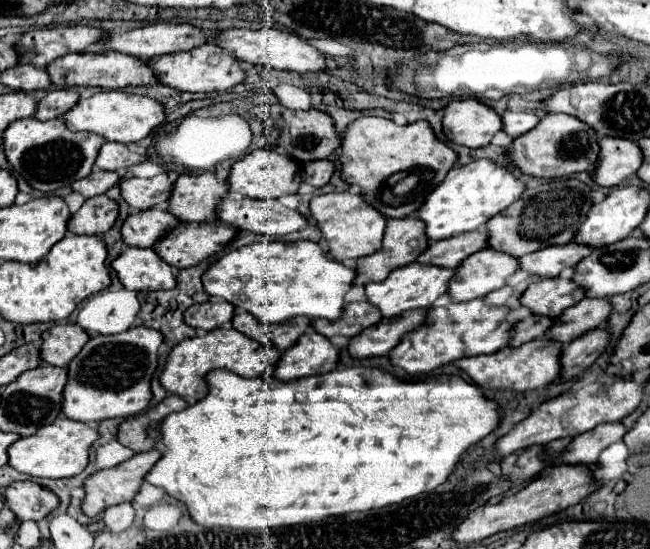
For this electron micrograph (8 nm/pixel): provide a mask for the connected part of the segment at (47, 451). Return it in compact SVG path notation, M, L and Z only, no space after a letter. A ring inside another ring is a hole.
M60 419L52 425L46 425L36 431L32 437L20 437L8 447L8 465L20 473L30 477L48 477L48 479L64 479L74 477L84 471L88 463L88 449L98 439L98 431L90 429L84 423Z

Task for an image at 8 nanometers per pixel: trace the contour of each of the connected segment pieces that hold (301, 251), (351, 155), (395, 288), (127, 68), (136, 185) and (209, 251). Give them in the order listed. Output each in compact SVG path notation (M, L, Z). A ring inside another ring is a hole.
M262 241L222 255L202 275L208 295L222 297L266 323L282 323L290 317L324 317L336 321L344 309L344 295L352 287L354 269L328 257L312 241Z
M360 117L352 121L346 127L346 133L342 135L340 153L342 157L346 157L346 161L340 163L342 181L348 185L358 185L362 189L366 203L372 205L376 211L380 211L386 219L402 219L414 215L424 203L426 195L432 193L444 181L446 173L456 163L456 153L434 137L426 121L416 121L400 127L394 121L382 117Z
M412 263L406 267L398 267L390 273L390 277L386 277L386 281L380 283L368 283L366 285L366 299L376 305L382 313L382 317L390 319L396 317L400 313L412 311L412 309L428 309L432 307L432 303L446 293L448 281L454 275L452 269L442 269L442 267L434 267L434 265L422 265L422 263Z
M82 51L70 53L66 57L54 59L46 65L50 81L58 87L102 87L102 89L124 89L128 85L156 85L154 73L148 69L146 59L136 59L130 55L122 55L116 51Z
M166 173L150 177L150 179L138 179L130 177L120 181L120 195L122 199L134 207L134 209L150 209L150 207L166 207L168 197L172 191L172 181Z
M220 221L180 223L170 233L166 233L158 245L154 245L154 251L170 267L184 269L222 251L226 243L234 239L234 235L236 229L222 225Z

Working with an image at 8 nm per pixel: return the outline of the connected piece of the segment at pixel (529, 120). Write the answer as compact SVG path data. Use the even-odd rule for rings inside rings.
M504 111L502 113L502 131L508 133L510 137L518 137L518 135L530 131L538 121L540 121L540 117L530 111L522 111L522 113Z

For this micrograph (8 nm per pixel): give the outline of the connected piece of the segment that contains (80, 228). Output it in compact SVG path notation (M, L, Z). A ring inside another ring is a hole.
M106 195L86 199L84 205L70 217L68 231L74 235L94 235L108 231L118 217L118 205Z

